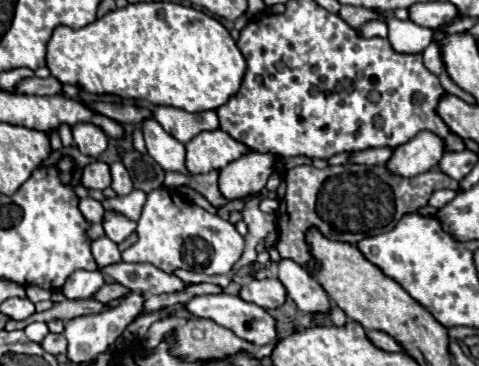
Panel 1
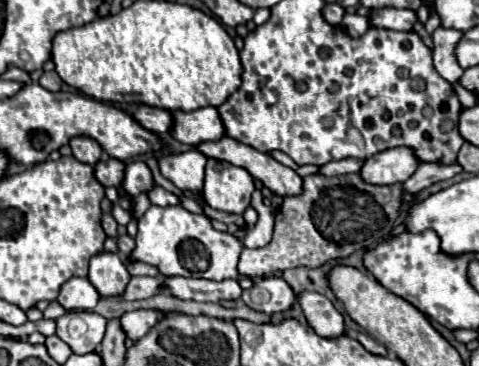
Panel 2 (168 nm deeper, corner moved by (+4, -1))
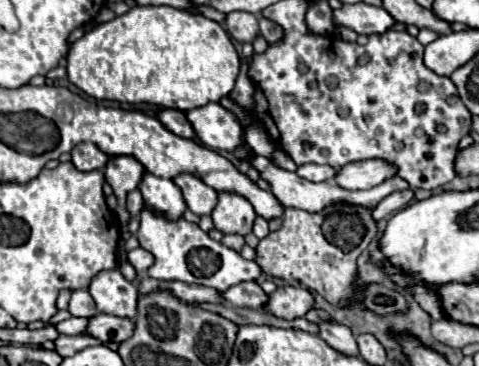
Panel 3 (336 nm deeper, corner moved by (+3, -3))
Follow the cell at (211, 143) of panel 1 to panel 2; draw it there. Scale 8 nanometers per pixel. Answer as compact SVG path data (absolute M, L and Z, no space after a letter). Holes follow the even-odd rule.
M224 135L218 141L202 143L198 145L198 151L202 151L206 157L244 167L256 181L268 187L274 195L292 197L296 193L302 193L302 177L294 169L284 167L268 153L260 153L232 137Z

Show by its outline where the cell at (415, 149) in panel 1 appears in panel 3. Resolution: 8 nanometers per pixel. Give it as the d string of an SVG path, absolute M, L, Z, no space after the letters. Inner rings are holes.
M367 159L361 163L349 163L339 169L337 185L347 191L361 191L381 185L397 175L397 167L385 159Z

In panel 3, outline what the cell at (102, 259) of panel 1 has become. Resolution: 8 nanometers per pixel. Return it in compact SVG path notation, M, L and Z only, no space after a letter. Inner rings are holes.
M119 267L99 271L89 285L89 293L97 303L97 309L117 317L135 317L137 311L137 287L123 277Z

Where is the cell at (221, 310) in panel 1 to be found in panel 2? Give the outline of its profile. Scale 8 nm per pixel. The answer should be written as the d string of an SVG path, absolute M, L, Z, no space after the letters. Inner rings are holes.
M130 311L120 317L120 329L124 329L128 339L136 341L144 337L158 319L160 319L158 311Z

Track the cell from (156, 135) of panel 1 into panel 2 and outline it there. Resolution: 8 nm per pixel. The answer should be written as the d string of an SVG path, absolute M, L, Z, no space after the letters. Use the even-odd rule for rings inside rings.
M200 151L186 153L168 153L158 159L162 175L172 181L180 191L190 191L202 197L202 181L204 181L204 165L206 157Z

